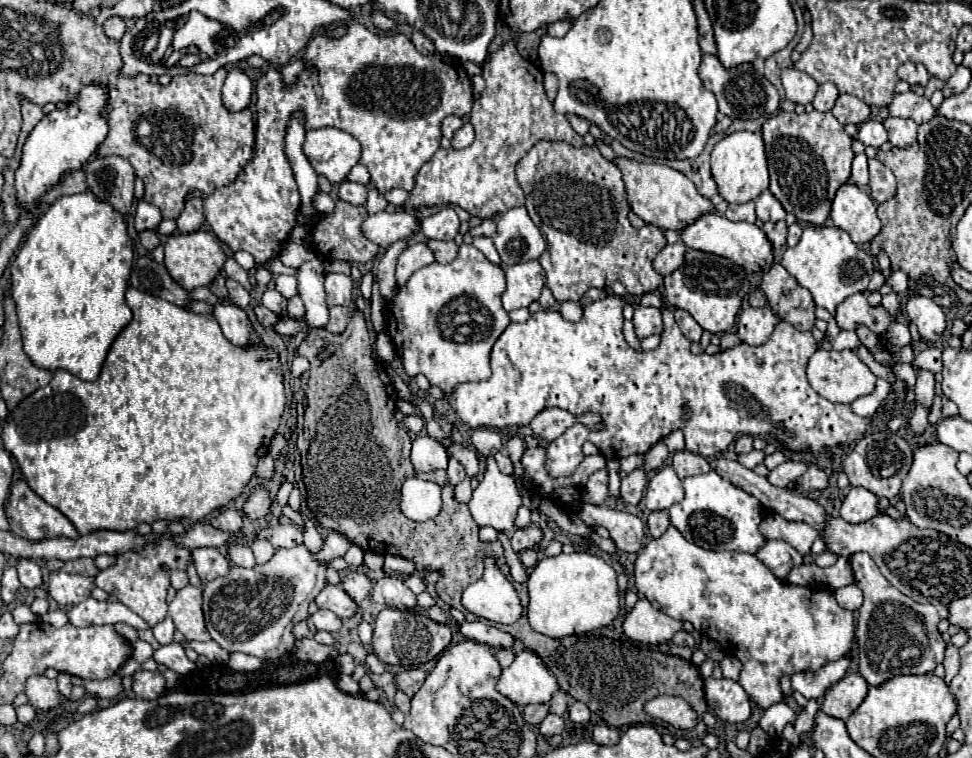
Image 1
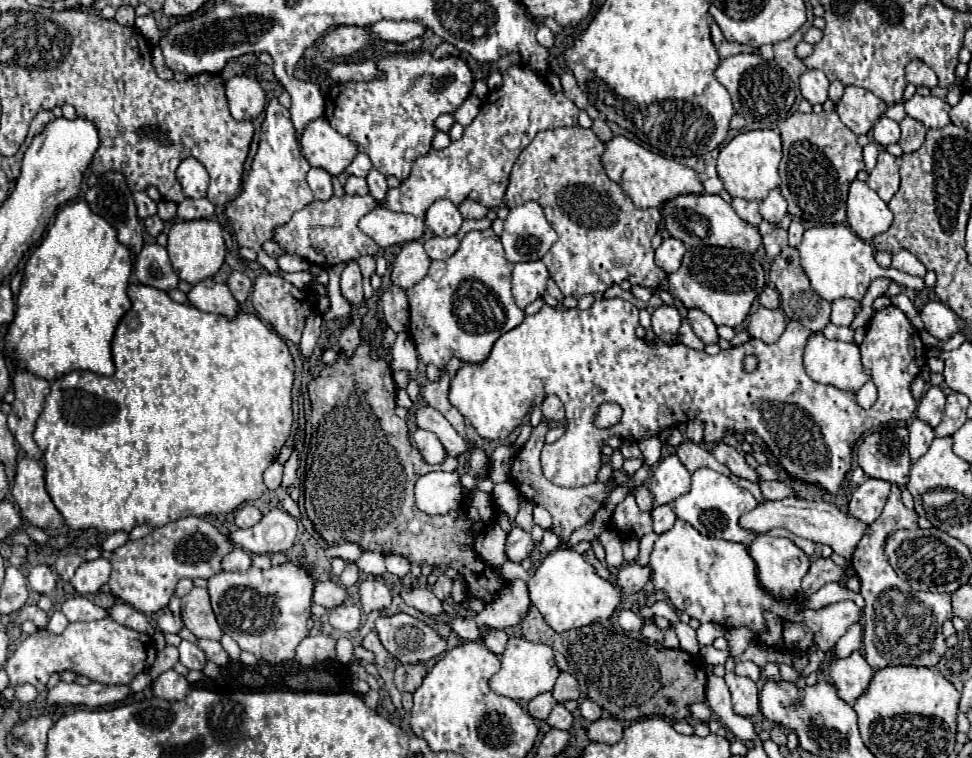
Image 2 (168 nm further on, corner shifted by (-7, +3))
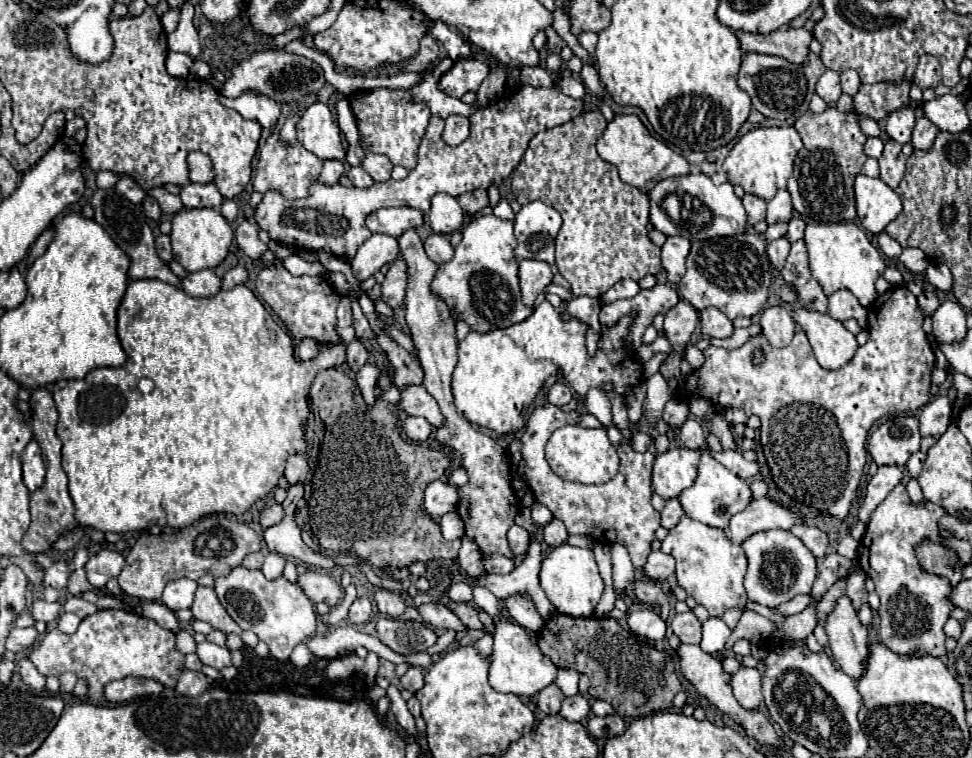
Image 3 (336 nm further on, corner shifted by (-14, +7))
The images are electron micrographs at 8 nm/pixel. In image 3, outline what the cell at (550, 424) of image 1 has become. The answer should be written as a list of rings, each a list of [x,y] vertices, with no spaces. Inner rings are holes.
[[[555,382],[547,392],[547,400],[555,406],[565,406],[571,402],[571,398],[573,398],[573,390],[565,382]]]

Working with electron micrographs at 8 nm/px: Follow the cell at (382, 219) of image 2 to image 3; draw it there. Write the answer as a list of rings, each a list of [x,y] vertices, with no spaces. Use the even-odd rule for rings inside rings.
[[[401,206],[401,208],[381,208],[367,216],[367,228],[377,234],[401,236],[407,228],[419,228],[423,224],[423,212]]]

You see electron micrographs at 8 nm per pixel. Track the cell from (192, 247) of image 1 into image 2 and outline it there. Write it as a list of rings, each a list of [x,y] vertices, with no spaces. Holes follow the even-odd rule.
[[[190,220],[190,222],[176,222],[168,232],[168,256],[170,262],[180,276],[180,280],[188,284],[198,284],[204,278],[212,278],[220,266],[224,264],[226,244],[222,236],[222,226],[214,220]]]

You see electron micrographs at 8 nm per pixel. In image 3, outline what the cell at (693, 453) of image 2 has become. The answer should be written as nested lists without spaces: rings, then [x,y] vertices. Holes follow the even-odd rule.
[[[689,418],[689,420],[681,426],[679,438],[681,438],[683,446],[687,446],[687,448],[691,448],[691,450],[701,450],[701,448],[705,446],[703,426],[701,426],[699,420],[693,420],[693,418]]]

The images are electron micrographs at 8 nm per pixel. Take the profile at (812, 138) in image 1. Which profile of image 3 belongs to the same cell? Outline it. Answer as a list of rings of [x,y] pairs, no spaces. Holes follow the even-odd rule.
[[[827,108],[821,114],[805,112],[795,122],[803,138],[803,150],[795,158],[795,170],[789,178],[787,190],[793,198],[793,208],[803,216],[817,222],[849,222],[855,220],[855,194],[853,180],[865,162],[865,134],[859,128],[855,112],[839,112]]]

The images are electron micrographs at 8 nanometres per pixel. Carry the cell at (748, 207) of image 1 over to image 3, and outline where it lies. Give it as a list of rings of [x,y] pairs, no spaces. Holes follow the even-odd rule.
[[[745,194],[743,196],[743,206],[747,210],[747,226],[755,226],[757,222],[765,220],[765,208],[767,208],[767,202],[759,196],[753,196],[753,194]]]

